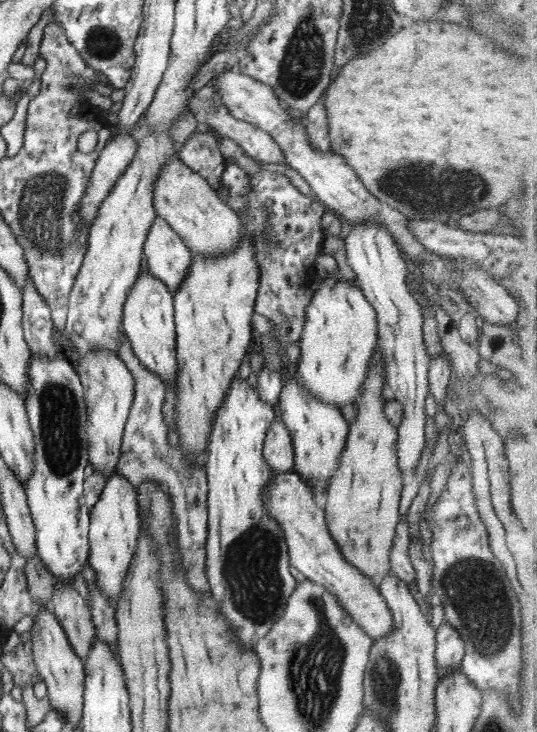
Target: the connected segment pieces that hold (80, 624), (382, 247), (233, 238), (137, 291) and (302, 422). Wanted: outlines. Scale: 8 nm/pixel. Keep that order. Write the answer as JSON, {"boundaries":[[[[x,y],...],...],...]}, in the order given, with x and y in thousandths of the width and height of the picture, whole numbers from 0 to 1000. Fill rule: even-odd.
{"boundaries":[[[[108,790],[102,791],[93,821],[99,837],[119,859],[134,888],[156,906],[156,902],[164,902],[164,891],[181,869],[169,833],[138,798],[123,801]]],[[[672,305],[655,307],[650,322],[642,327],[648,359],[663,373],[663,387],[676,404],[696,419],[702,426],[702,448],[706,478],[719,500],[719,516],[723,516],[721,538],[734,546],[741,546],[752,555],[752,572],[741,585],[741,637],[749,652],[764,653],[775,650],[778,631],[793,605],[793,541],[799,534],[799,486],[795,486],[793,471],[788,460],[788,422],[758,393],[758,362],[749,354],[749,346],[737,337],[730,322],[706,305]]],[[[331,208],[302,228],[283,268],[289,290],[356,340],[361,350],[404,352],[426,347],[449,328],[449,301],[369,236],[339,223]]],[[[261,372],[257,384],[248,389],[231,415],[227,434],[225,448],[242,464],[253,490],[279,510],[298,514],[305,523],[317,522],[317,530],[328,541],[330,482],[322,402],[285,374]]],[[[555,511],[551,515],[529,512],[529,527],[525,527],[525,536],[521,536],[514,553],[523,560],[525,577],[540,589],[547,609],[544,642],[577,656],[603,658],[611,668],[626,648],[626,639],[633,634],[633,617],[641,617],[641,607],[648,598],[648,577],[631,559],[585,544],[566,530],[566,525],[559,525]]]]}

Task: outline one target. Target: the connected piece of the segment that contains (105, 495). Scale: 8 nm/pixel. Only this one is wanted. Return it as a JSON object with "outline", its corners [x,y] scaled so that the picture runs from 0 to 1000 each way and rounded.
{"outline":[[[223,648],[201,653],[190,667],[186,683],[166,701],[168,776],[179,781],[182,806],[216,832],[223,811],[231,806],[231,787],[238,784],[238,770],[246,768],[246,760],[250,760],[253,743],[257,743],[257,730],[261,730],[263,702],[253,667]]]}

